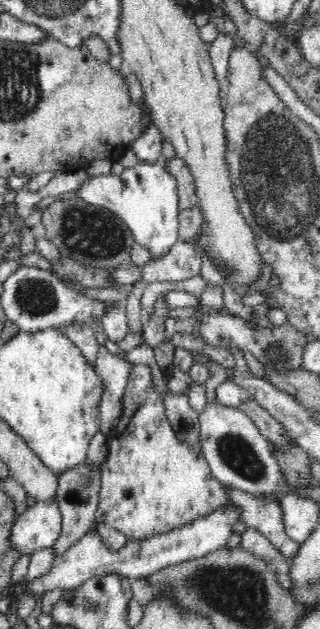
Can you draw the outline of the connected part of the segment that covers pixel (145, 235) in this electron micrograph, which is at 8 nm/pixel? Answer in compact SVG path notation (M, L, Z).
M140 161L132 168L125 168L121 176L109 174L89 176L69 196L81 204L107 209L127 225L136 244L148 247L151 260L163 258L178 238L178 185L176 177L168 172L163 162Z

